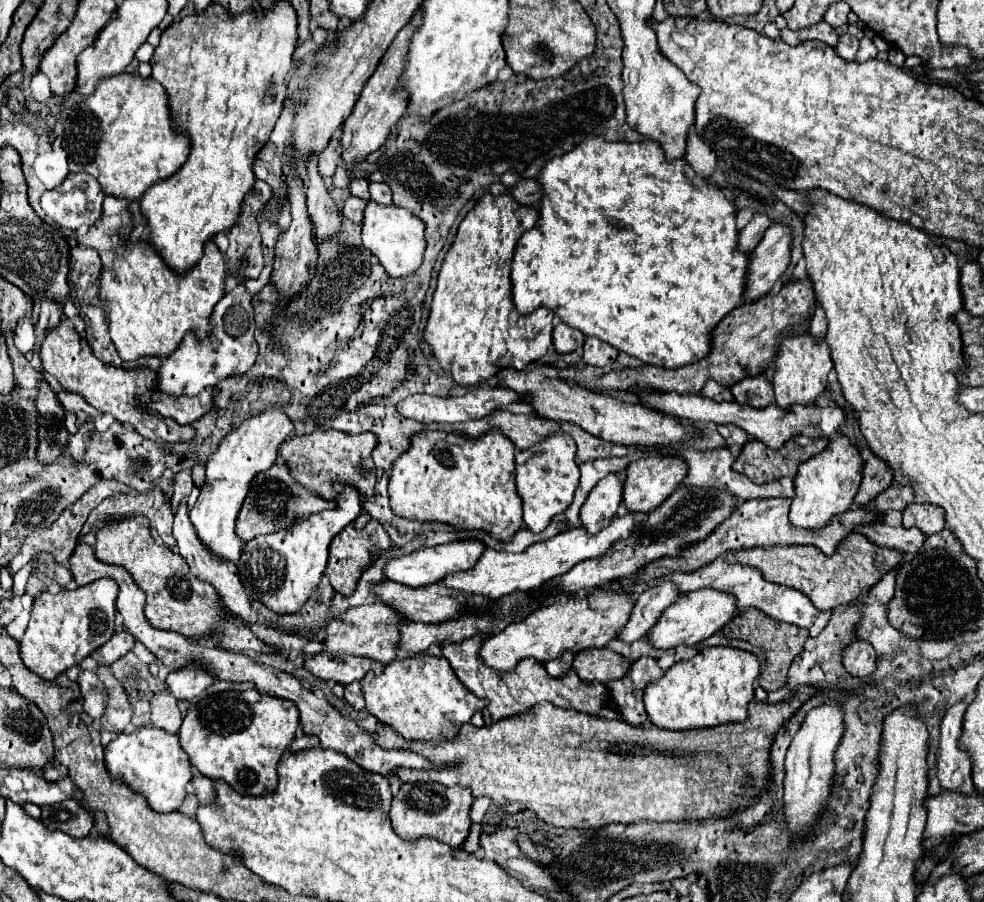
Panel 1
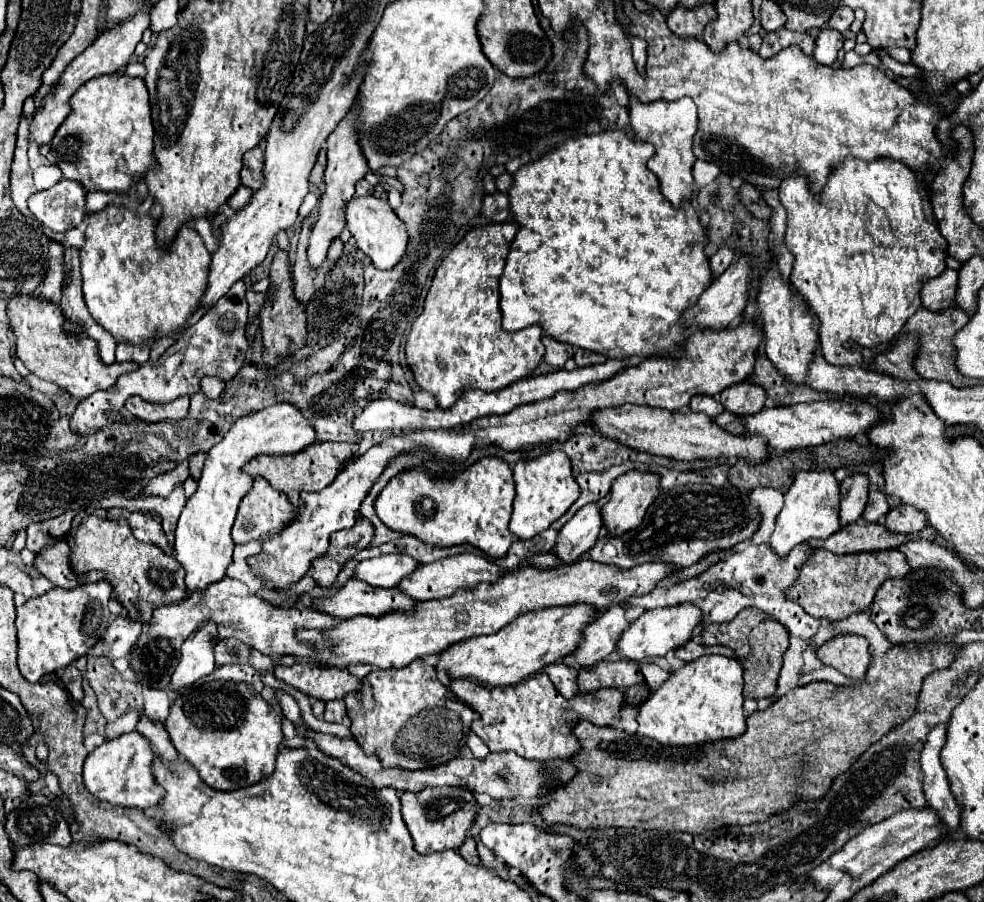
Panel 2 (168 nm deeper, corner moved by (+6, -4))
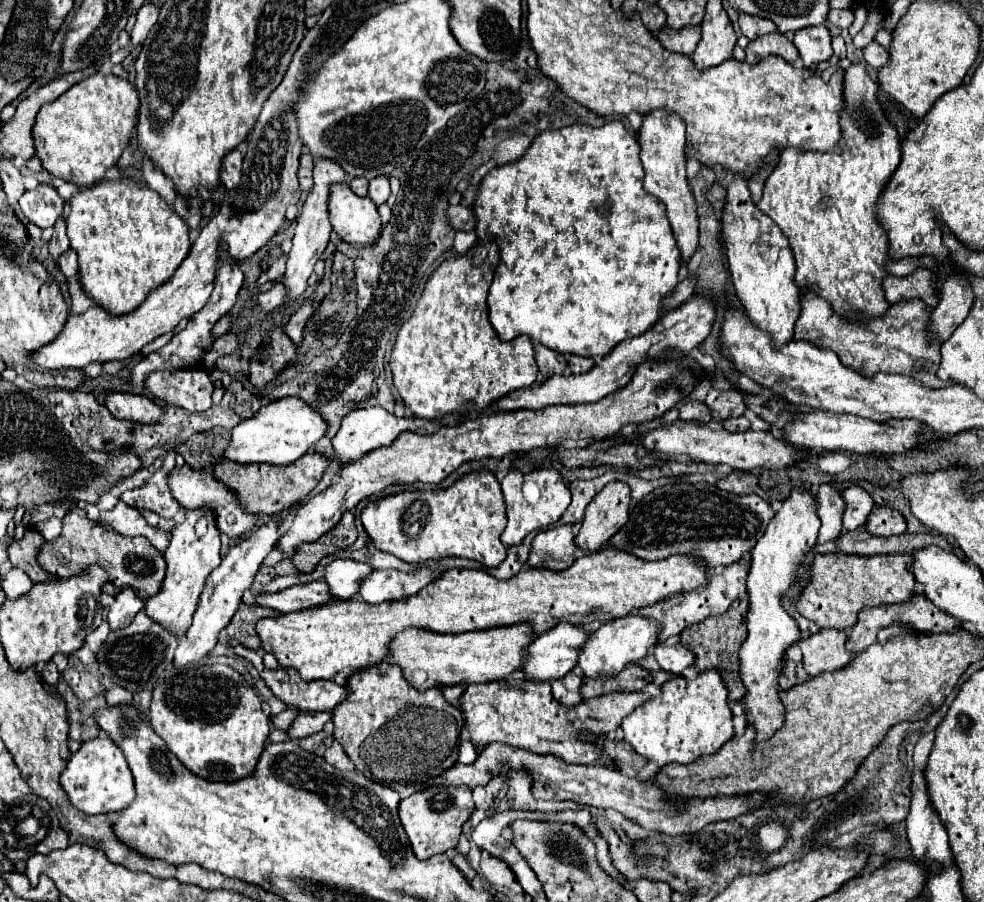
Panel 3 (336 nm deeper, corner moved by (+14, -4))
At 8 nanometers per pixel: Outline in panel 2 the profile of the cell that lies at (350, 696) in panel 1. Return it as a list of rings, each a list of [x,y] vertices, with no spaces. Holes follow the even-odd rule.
[[[328,701],[326,703],[326,711],[324,711],[324,721],[332,721],[332,723],[342,723],[346,715],[346,707],[344,701]]]

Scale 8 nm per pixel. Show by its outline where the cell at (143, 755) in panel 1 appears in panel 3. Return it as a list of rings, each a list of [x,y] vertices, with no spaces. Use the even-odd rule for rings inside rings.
[[[108,735],[96,737],[92,741],[84,741],[82,747],[76,753],[72,753],[72,757],[60,777],[60,783],[62,783],[64,791],[68,793],[72,805],[88,815],[122,811],[136,797],[134,777],[130,773],[126,757],[124,757],[122,749]]]

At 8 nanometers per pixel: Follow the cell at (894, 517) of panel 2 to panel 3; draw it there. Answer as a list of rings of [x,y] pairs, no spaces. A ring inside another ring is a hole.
[[[876,507],[868,521],[866,529],[878,537],[892,537],[892,535],[902,535],[906,531],[906,519],[898,509],[892,507]]]

